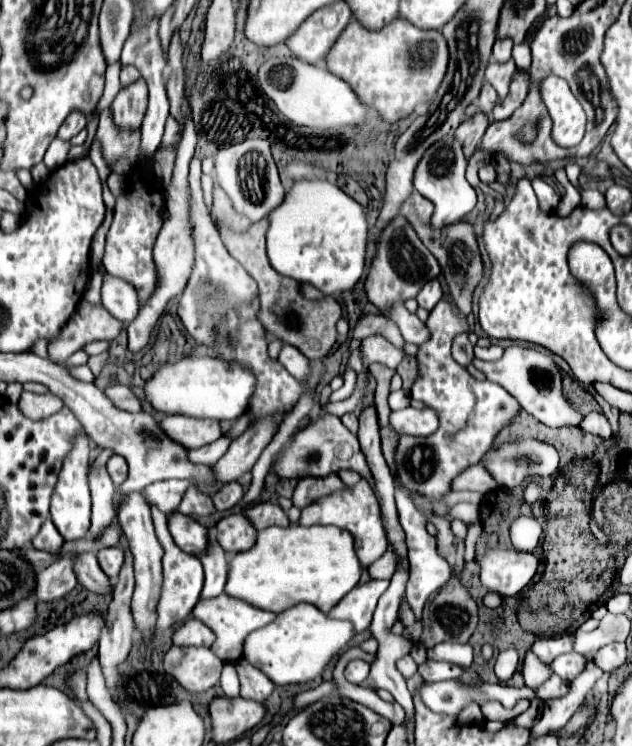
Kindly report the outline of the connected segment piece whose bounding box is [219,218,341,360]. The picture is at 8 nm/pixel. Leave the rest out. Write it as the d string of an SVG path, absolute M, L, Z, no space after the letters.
M263 218L251 226L249 232L245 234L235 234L227 230L219 230L225 248L237 258L243 268L253 276L253 280L259 286L259 300L261 300L261 310L259 310L259 320L265 326L267 332L271 332L273 338L279 338L291 346L297 346L309 360L315 358L325 358L329 350L333 348L337 340L337 330L335 324L341 318L341 306L333 296L327 296L323 300L307 300L299 294L299 282L281 276L267 258L265 252L265 232L267 232L269 220Z

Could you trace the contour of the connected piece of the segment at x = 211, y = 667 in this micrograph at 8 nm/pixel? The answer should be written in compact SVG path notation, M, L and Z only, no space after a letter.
M171 646L163 658L163 668L189 692L205 692L219 684L223 660L209 648Z

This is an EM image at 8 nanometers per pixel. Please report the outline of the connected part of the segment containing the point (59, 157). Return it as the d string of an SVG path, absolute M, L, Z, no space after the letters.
M55 138L55 140L51 142L51 146L49 146L47 154L45 154L45 166L47 166L51 172L53 172L53 170L57 170L59 166L63 166L63 164L67 162L69 148L71 148L71 144L69 144L69 142L63 142L63 140Z

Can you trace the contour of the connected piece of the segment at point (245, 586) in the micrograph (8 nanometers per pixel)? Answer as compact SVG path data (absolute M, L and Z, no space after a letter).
M269 526L257 532L255 546L229 560L229 578L225 592L247 604L279 614L299 602L331 610L361 578L363 566L353 548L353 536L337 526Z

